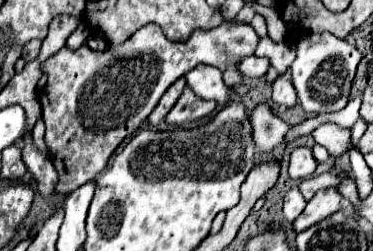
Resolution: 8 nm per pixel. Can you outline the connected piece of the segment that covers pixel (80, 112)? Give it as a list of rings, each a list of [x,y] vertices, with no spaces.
[[[224,21],[216,29],[210,31],[194,31],[188,41],[184,43],[170,43],[158,25],[148,23],[146,27],[140,27],[126,43],[122,45],[110,45],[108,51],[92,51],[90,47],[82,45],[76,51],[60,49],[56,55],[52,55],[44,65],[42,71],[46,75],[46,83],[38,87],[38,99],[42,105],[42,117],[46,121],[46,143],[52,149],[52,163],[60,175],[58,191],[72,193],[80,185],[92,181],[106,165],[110,155],[116,151],[116,147],[132,135],[144,119],[154,111],[160,97],[166,93],[166,89],[182,75],[186,75],[190,69],[194,69],[200,63],[214,65],[224,73],[224,81],[230,87],[242,85],[244,75],[238,71],[238,63],[250,55],[254,55],[256,45],[260,37],[256,35],[254,27],[250,23],[236,23],[236,21]]]

